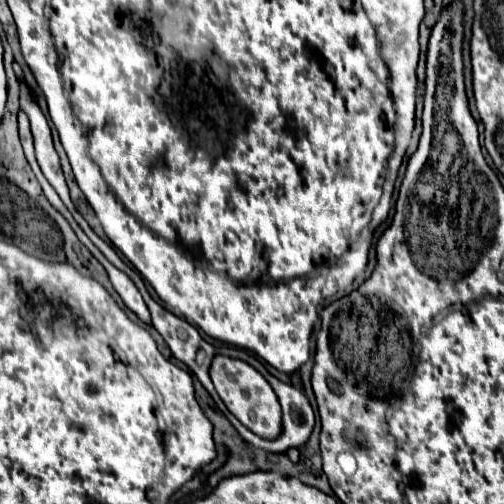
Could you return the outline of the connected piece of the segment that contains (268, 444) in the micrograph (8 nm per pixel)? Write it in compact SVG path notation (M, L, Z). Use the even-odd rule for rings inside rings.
M229 348L229 356L233 356L233 358L239 358L239 360L247 360L247 364L251 364L253 368L257 368L263 376L265 376L265 380L269 380L269 384L271 384L271 388L275 388L275 394L279 396L279 402L283 402L283 432L281 432L281 436L277 438L277 440L259 440L257 436L253 436L253 432L251 430L247 430L247 428L243 428L243 424L239 424L239 420L237 420L237 424L233 424L235 426L235 430L241 434L241 438L245 440L245 442L249 442L251 446L255 446L255 448L261 448L261 450L265 450L265 452L273 452L273 454L281 454L281 452L287 452L289 448L303 448L305 444L307 444L307 440L309 440L309 436L311 436L311 432L313 432L313 426L315 426L315 414L313 414L313 408L311 408L311 404L309 404L309 400L305 398L305 394L301 392L301 390L297 390L295 386L291 386L291 384L285 384L285 382L281 382L279 378L275 378L253 354L249 354L247 350L239 350L239 348Z

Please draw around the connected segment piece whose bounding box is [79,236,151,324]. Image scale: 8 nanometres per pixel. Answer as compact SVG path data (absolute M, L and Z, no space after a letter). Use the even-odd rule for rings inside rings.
M79 236L79 240L81 240L81 242L89 248L89 252L103 264L103 268L105 268L107 274L109 274L109 280L111 280L115 292L121 296L121 300L125 302L125 306L127 306L129 310L133 310L143 322L151 324L151 320L149 320L149 310L147 310L147 306L145 306L139 290L137 290L135 284L131 282L131 278L129 278L125 272L121 272L119 268L115 268L115 266L91 244L91 240L87 240L87 236Z

